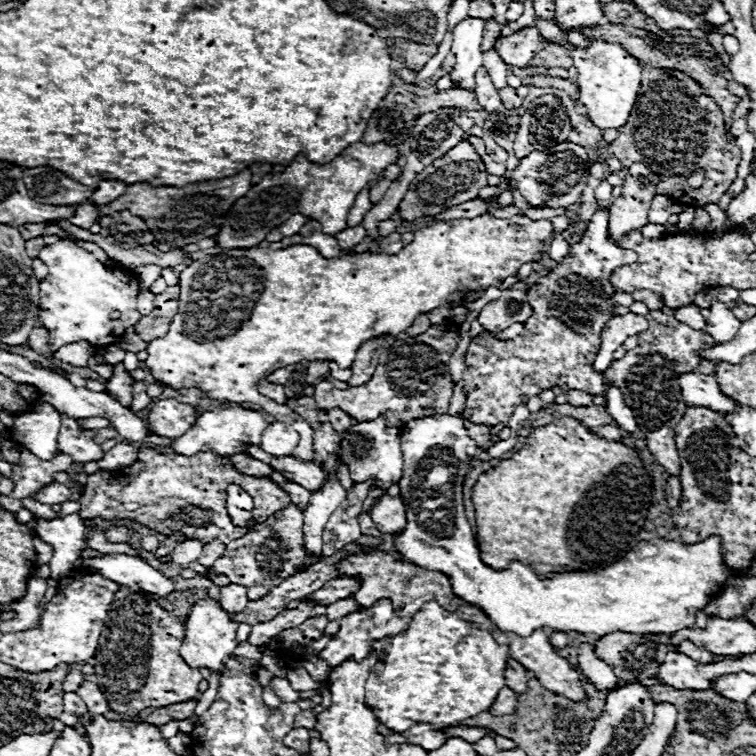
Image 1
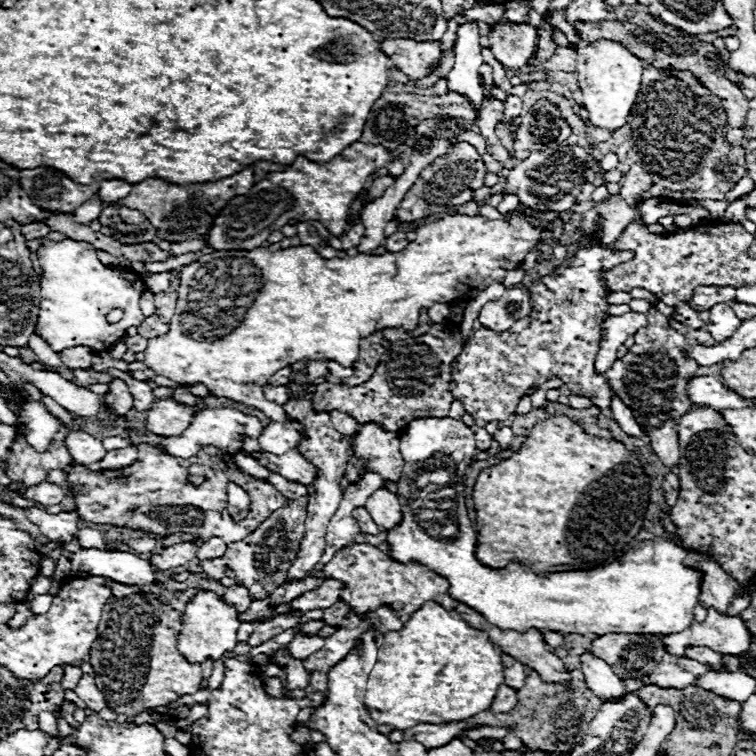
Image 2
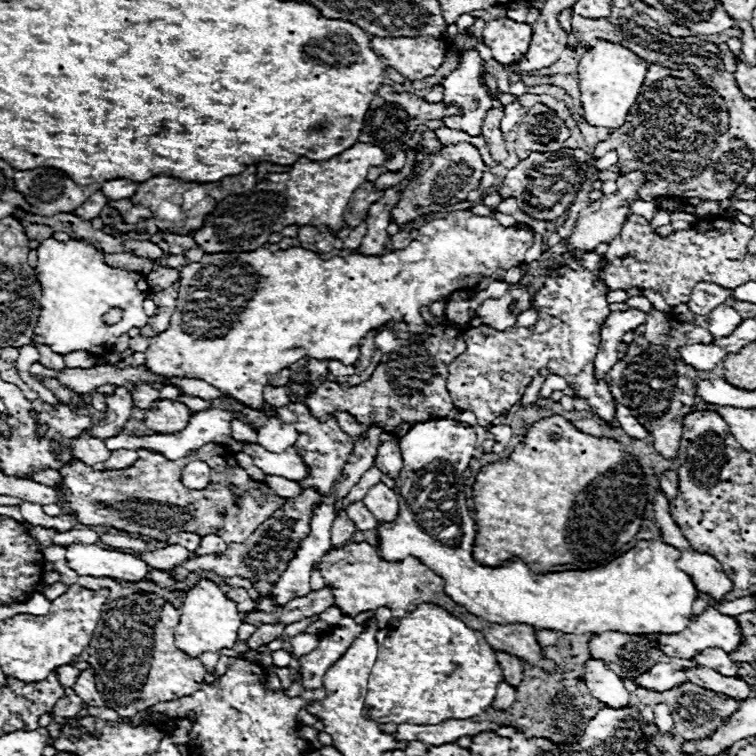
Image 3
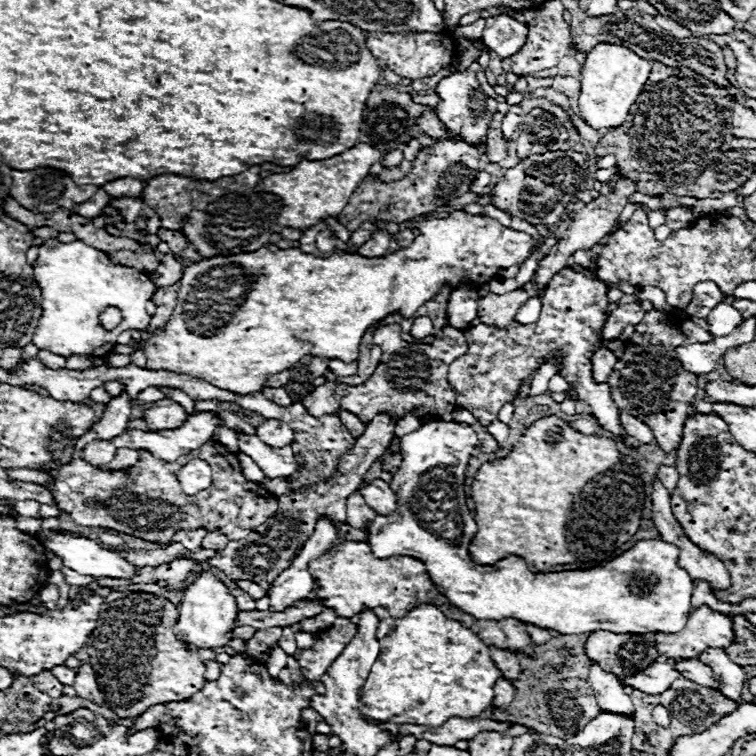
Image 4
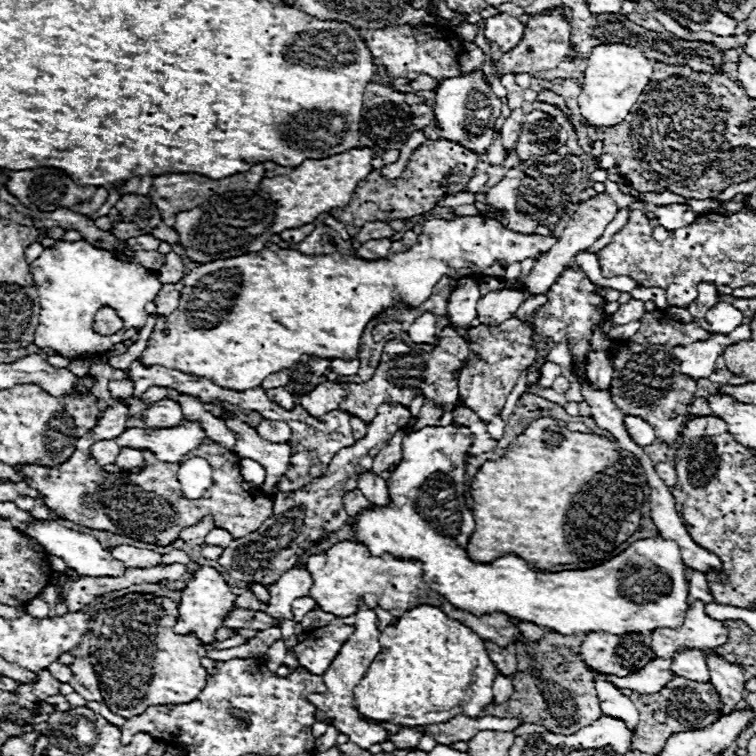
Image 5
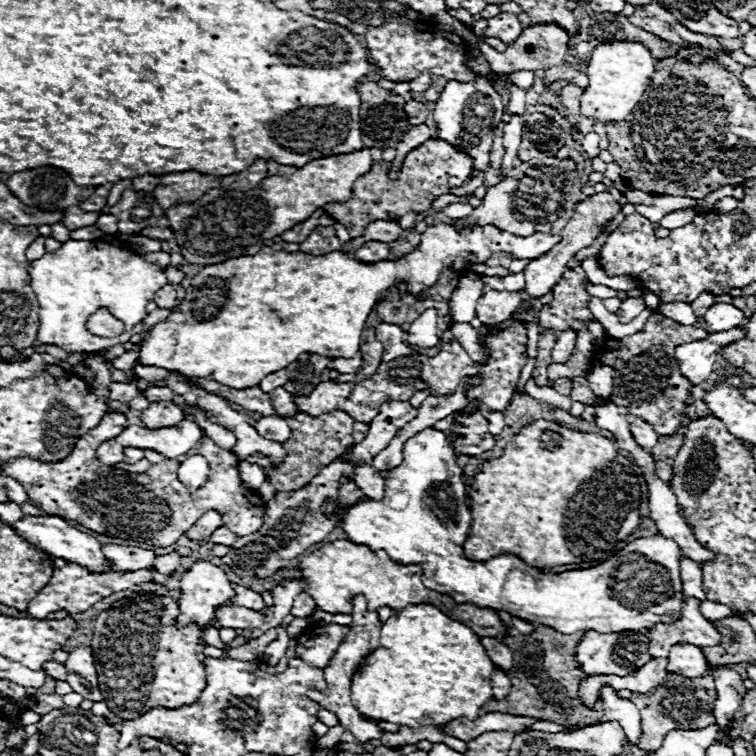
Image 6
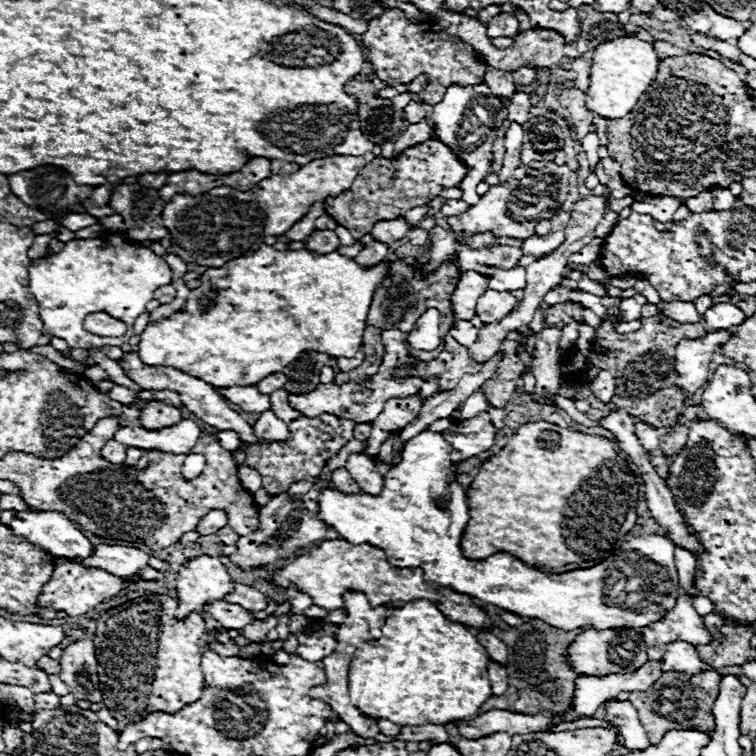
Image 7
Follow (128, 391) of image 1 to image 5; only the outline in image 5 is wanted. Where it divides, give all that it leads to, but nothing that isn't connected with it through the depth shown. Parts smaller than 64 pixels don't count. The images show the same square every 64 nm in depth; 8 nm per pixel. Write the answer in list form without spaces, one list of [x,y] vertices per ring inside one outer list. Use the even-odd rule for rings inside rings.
[[[118,400],[116,404],[108,406],[102,412],[98,424],[76,442],[74,454],[64,464],[56,468],[18,466],[18,470],[26,474],[28,486],[44,494],[44,504],[50,510],[54,510],[58,516],[92,530],[108,530],[112,534],[130,536],[158,546],[172,544],[178,538],[180,530],[188,526],[196,526],[204,516],[212,516],[214,526],[224,528],[226,532],[230,532],[232,538],[244,538],[246,534],[260,528],[260,524],[266,518],[272,516],[274,502],[260,488],[254,490],[254,486],[242,478],[238,468],[240,458],[212,440],[204,440],[200,448],[194,448],[182,458],[182,462],[194,456],[210,460],[212,486],[196,500],[186,498],[178,484],[176,472],[180,464],[160,462],[149,450],[142,450],[145,466],[139,473],[106,472],[100,464],[92,460],[88,448],[96,440],[120,436],[126,430],[126,420],[128,420],[128,406],[124,404],[124,400]]]

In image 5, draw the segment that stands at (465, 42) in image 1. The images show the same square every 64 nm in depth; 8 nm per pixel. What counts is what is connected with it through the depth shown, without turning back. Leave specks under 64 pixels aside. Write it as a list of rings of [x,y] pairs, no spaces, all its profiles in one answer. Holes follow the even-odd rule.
[[[472,70],[464,76],[454,76],[446,78],[440,82],[436,88],[436,98],[434,98],[434,114],[440,126],[440,138],[464,144],[466,148],[472,148],[474,152],[482,154],[492,138],[494,138],[494,122],[500,116],[500,98],[486,86],[482,80],[484,72]]]

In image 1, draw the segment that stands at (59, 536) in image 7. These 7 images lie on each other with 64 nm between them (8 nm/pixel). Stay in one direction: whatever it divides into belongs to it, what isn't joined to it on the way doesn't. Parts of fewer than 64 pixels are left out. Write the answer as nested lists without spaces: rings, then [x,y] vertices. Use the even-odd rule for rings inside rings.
[[[108,554],[102,558],[80,558],[76,562],[76,568],[86,570],[100,570],[100,574],[120,586],[126,586],[134,592],[146,592],[158,598],[166,598],[174,592],[174,582],[166,578],[162,572],[154,570],[150,564],[146,564],[140,558],[128,556],[128,554]]]

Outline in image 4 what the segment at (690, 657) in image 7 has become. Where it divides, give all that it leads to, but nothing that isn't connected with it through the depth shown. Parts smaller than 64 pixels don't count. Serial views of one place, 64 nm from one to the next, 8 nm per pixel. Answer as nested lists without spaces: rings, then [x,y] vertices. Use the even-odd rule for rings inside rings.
[[[698,658],[678,662],[678,664],[676,664],[676,670],[678,670],[684,678],[688,678],[688,680],[700,684],[700,686],[708,686],[708,688],[714,688],[714,690],[718,690],[718,686],[720,686],[718,680],[714,680],[712,668],[708,668],[706,664],[702,664]]]

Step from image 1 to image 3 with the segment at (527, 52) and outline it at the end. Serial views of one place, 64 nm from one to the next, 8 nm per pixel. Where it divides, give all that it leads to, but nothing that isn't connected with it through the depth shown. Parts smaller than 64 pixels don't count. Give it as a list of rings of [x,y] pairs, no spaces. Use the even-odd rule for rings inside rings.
[[[508,18],[490,20],[484,28],[484,44],[492,50],[494,60],[512,66],[522,60],[532,42],[532,26]]]

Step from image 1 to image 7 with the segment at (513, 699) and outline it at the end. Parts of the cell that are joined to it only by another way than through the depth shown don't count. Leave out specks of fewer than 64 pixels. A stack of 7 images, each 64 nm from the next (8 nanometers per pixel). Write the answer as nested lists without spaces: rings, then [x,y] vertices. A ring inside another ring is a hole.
[[[492,662],[492,664],[488,664],[488,676],[492,680],[492,694],[502,696],[508,690],[508,672],[506,672],[506,668]]]

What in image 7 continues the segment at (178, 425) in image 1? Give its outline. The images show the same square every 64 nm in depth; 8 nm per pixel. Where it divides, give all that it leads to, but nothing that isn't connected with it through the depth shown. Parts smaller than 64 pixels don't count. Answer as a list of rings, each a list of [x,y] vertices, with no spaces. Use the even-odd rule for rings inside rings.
[[[158,400],[148,402],[148,406],[140,410],[140,424],[148,430],[168,428],[168,426],[174,426],[176,422],[180,422],[180,420],[182,420],[180,408],[168,406],[168,404],[158,402]]]

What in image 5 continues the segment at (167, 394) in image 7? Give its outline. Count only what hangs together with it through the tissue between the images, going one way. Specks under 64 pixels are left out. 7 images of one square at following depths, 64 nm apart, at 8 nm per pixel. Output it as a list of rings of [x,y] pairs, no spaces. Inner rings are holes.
[[[152,386],[152,388],[148,388],[146,392],[144,392],[144,396],[142,396],[142,402],[146,402],[146,404],[152,404],[152,402],[156,402],[156,400],[162,400],[162,398],[166,398],[168,396],[168,388],[156,388],[156,386]]]

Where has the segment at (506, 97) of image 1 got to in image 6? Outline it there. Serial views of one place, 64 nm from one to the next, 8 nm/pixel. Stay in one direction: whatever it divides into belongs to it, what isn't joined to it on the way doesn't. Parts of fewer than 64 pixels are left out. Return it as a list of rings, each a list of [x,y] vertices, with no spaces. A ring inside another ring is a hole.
[[[512,116],[510,122],[504,124],[504,162],[502,162],[502,170],[508,172],[514,168],[516,156],[518,156],[518,148],[520,148],[520,138],[522,138],[522,118],[520,116]]]

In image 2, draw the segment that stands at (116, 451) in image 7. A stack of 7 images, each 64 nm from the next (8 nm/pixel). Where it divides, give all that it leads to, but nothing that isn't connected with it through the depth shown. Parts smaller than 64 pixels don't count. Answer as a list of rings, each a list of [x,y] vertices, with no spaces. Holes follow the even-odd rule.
[[[76,430],[76,432],[70,432],[66,438],[64,438],[64,444],[66,444],[66,450],[70,452],[70,456],[74,458],[74,462],[78,464],[92,464],[92,462],[100,462],[106,454],[104,446],[100,440],[96,440],[94,436],[82,432],[82,430]]]

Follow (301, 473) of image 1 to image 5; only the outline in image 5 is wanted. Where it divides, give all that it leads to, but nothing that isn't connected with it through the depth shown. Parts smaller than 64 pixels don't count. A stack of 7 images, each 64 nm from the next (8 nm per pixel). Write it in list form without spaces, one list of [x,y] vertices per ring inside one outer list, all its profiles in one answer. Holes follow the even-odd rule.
[[[238,416],[232,420],[226,420],[226,424],[236,432],[236,445],[234,453],[239,458],[252,458],[266,470],[266,480],[262,484],[264,492],[272,496],[272,486],[278,482],[278,478],[290,468],[290,446],[288,444],[268,444],[262,440],[254,428],[244,424]]]

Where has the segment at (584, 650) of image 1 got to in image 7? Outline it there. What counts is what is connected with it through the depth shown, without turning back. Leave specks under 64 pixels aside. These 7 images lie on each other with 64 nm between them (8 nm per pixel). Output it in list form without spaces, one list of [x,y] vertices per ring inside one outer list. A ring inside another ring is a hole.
[[[612,698],[604,706],[606,706],[604,720],[614,722],[620,728],[620,734],[624,736],[626,748],[646,750],[650,746],[648,738],[646,738],[646,730],[642,728],[642,722],[638,718],[638,710],[628,700]]]

